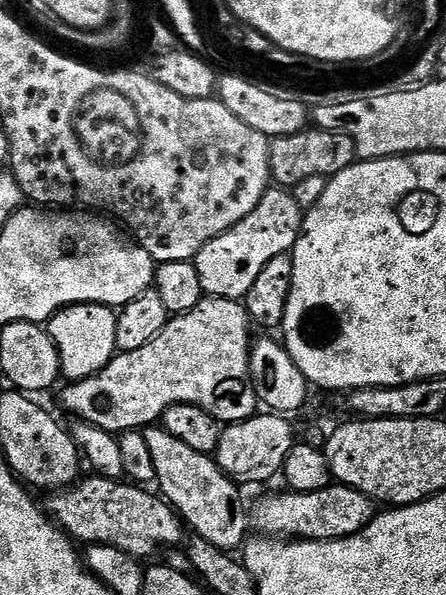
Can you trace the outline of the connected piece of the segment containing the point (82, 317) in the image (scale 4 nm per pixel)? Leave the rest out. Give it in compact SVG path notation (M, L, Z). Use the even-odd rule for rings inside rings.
M66 306L51 315L53 318L46 322L48 334L60 353L60 372L69 383L80 382L83 378L94 376L102 368L106 368L108 361L117 353L116 348L116 319L117 311L111 306Z

